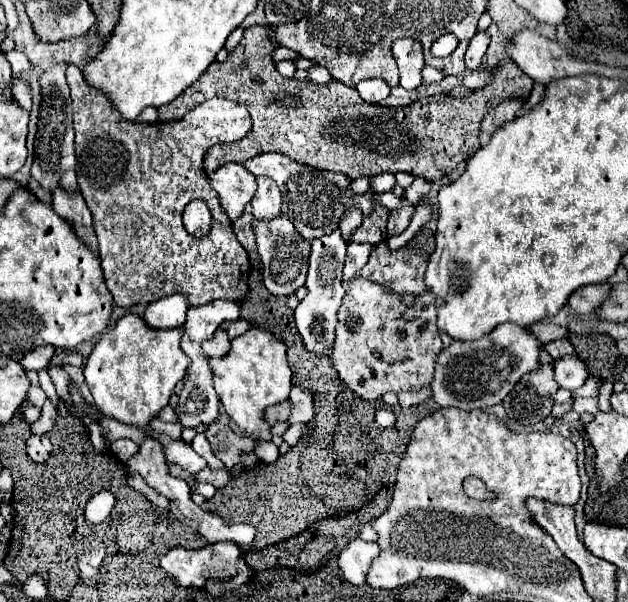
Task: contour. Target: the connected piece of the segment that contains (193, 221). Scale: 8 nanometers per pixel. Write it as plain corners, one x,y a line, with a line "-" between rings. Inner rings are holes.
192,200
186,204
184,228
188,234
192,234
196,238
206,236
210,230
210,222
212,222
212,216
210,216
210,212
206,212
206,204
202,200

